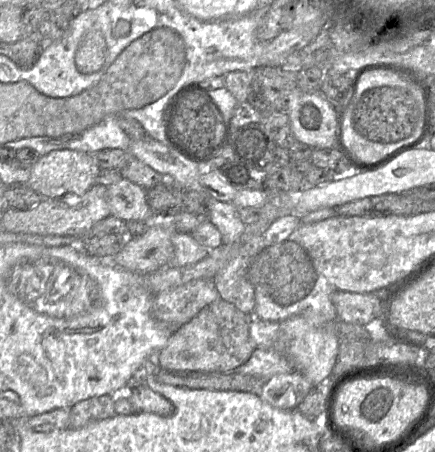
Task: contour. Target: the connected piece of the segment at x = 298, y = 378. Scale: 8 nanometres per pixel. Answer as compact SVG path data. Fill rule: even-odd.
M298 372L280 373L271 377L258 395L264 402L281 410L297 409L312 384Z

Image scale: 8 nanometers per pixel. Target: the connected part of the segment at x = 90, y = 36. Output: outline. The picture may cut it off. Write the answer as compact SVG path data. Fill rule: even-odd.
M99 30L88 31L75 53L75 65L82 74L97 72L104 65L108 47L104 35Z

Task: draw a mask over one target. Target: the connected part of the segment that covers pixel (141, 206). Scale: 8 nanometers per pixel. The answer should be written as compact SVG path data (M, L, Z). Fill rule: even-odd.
M127 179L107 186L107 201L111 215L123 221L153 221L146 189Z

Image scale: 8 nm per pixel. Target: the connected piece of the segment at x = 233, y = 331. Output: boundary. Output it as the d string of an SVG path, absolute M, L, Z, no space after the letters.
M218 298L173 332L166 346L156 354L159 370L203 373L222 373L235 370L249 359L256 348L256 344L249 334L249 321L250 315L243 313L233 304Z

